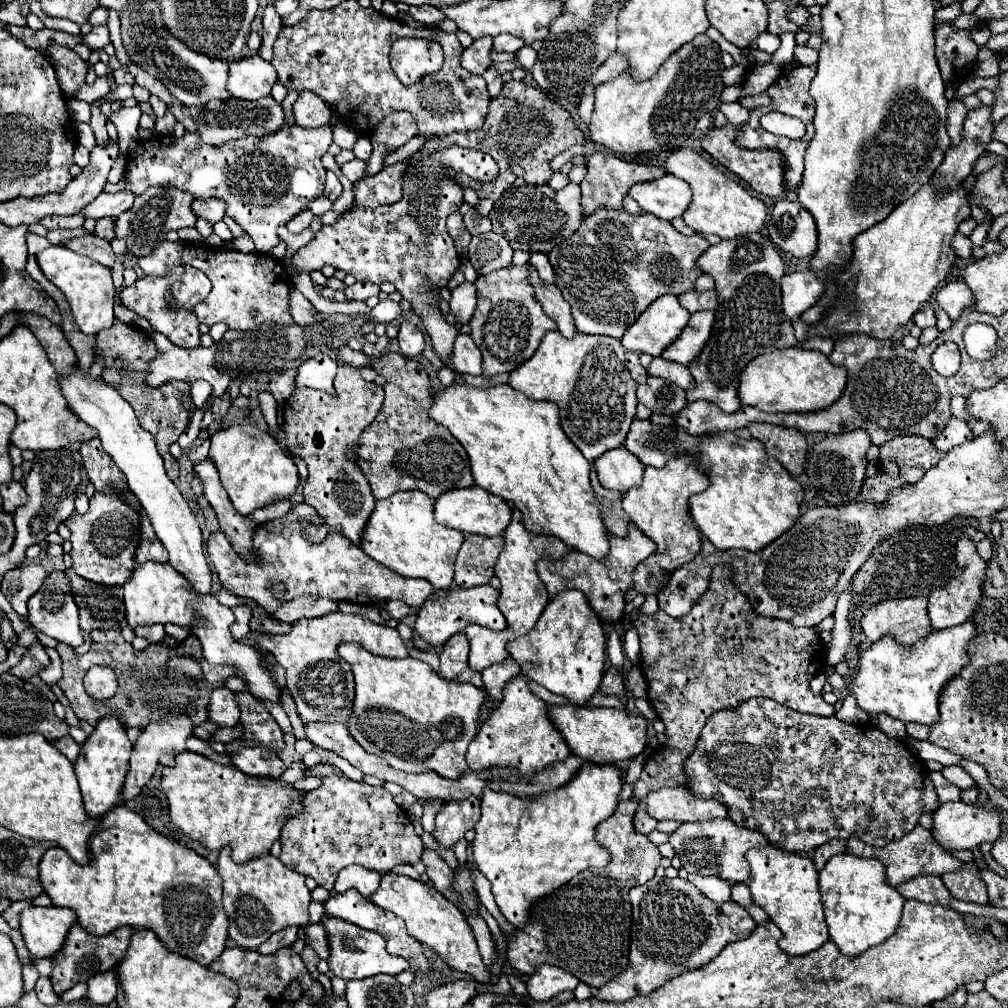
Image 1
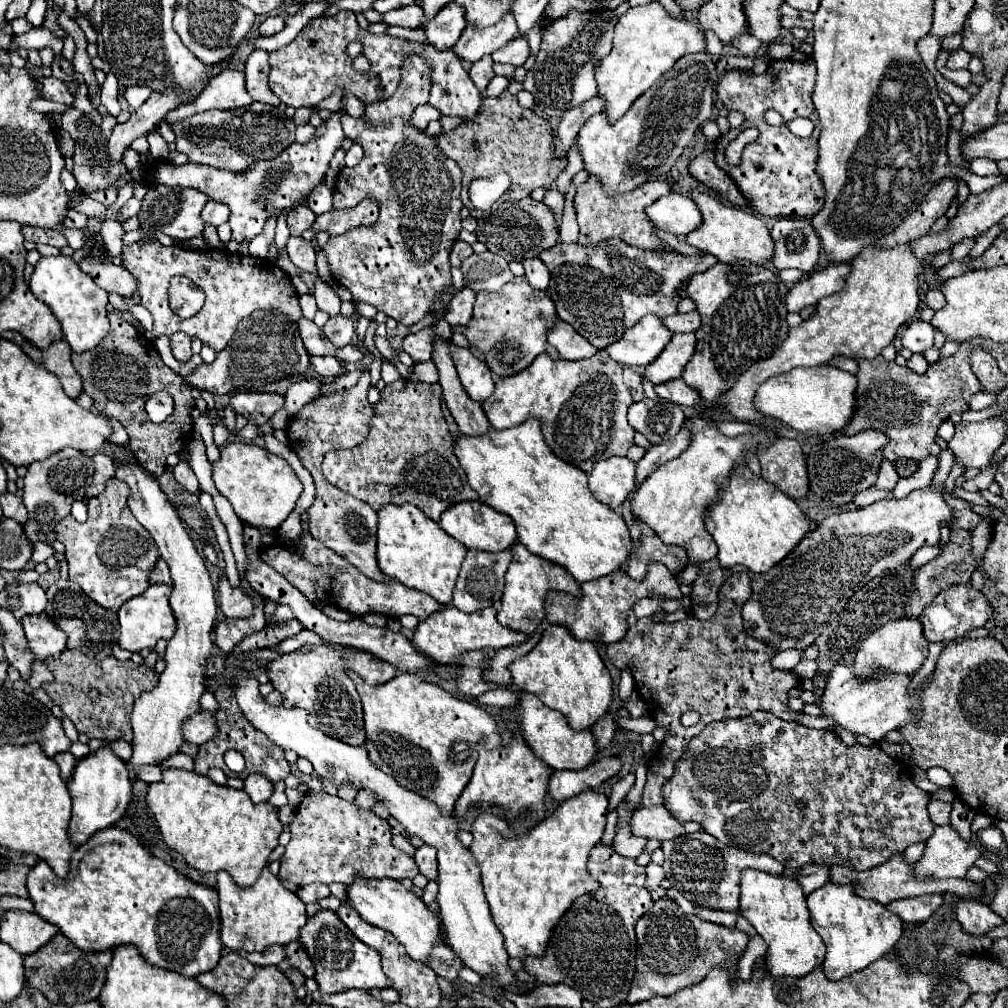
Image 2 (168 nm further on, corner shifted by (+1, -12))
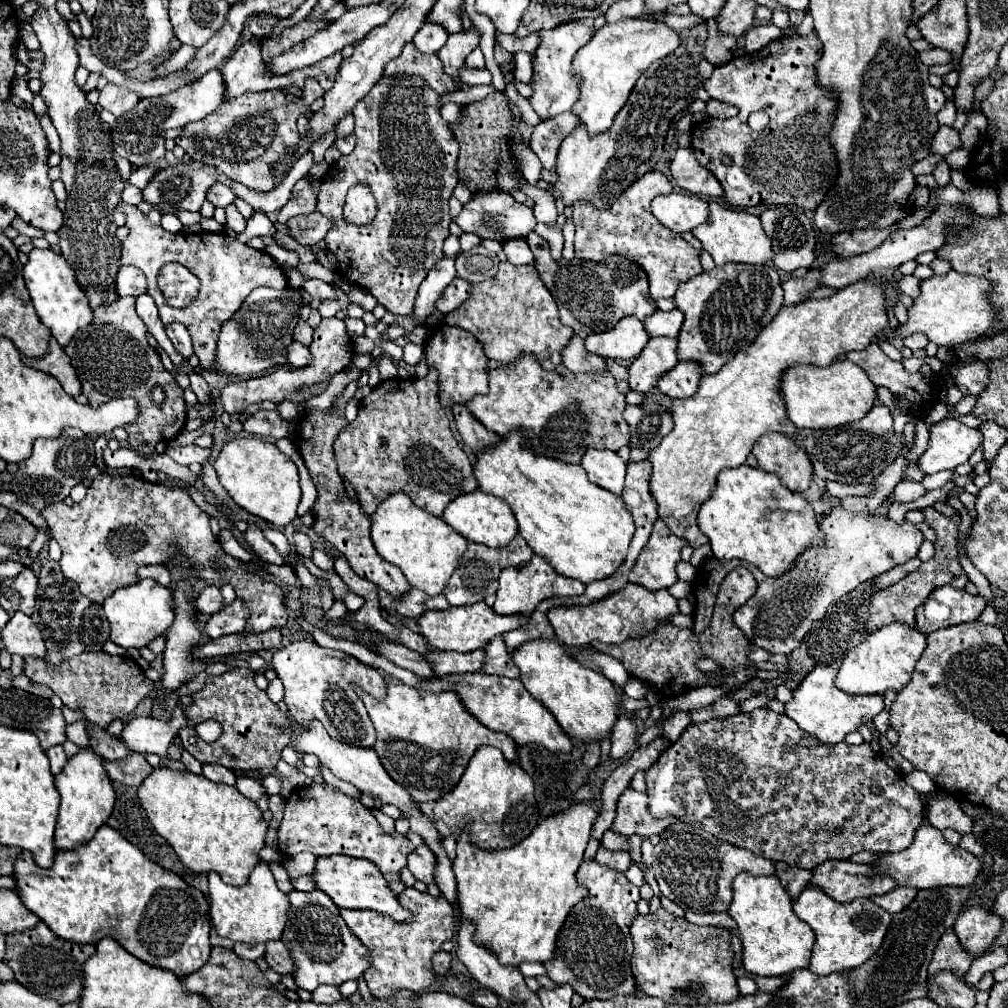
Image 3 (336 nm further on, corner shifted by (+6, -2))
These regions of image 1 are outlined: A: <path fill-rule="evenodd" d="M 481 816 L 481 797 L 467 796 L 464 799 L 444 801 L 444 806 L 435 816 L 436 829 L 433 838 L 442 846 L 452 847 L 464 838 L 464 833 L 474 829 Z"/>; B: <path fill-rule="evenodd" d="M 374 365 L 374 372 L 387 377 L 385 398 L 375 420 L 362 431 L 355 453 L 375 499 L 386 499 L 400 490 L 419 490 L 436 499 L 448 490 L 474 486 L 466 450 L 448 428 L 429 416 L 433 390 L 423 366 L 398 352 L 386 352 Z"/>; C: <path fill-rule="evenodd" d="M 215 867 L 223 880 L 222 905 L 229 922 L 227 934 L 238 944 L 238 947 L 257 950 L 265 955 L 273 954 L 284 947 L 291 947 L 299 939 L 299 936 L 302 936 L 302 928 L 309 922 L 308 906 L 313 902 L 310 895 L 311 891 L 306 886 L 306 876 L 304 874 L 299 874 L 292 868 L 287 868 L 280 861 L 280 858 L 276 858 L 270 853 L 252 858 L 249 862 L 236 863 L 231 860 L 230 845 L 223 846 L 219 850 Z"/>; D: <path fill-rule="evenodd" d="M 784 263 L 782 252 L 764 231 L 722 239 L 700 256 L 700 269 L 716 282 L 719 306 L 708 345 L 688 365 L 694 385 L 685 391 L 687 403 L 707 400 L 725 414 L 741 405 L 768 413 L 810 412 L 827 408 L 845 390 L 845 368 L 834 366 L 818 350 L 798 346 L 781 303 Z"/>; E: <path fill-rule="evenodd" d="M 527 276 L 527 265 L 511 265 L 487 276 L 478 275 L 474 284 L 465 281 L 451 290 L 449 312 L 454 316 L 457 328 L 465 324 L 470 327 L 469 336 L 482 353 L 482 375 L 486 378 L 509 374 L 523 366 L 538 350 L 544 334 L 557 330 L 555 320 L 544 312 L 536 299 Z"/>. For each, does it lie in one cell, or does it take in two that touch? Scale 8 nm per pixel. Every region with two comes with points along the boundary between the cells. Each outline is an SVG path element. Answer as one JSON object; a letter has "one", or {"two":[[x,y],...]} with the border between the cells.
{"A":"one","B":"one","C":{"two":[[301,928],[297,925],[283,927],[272,933],[256,949]]},"D":{"two":[[797,346],[781,347],[758,354],[742,369],[737,383],[737,398],[741,404]]},"E":{"two":[[474,284],[476,305],[468,323]]}}

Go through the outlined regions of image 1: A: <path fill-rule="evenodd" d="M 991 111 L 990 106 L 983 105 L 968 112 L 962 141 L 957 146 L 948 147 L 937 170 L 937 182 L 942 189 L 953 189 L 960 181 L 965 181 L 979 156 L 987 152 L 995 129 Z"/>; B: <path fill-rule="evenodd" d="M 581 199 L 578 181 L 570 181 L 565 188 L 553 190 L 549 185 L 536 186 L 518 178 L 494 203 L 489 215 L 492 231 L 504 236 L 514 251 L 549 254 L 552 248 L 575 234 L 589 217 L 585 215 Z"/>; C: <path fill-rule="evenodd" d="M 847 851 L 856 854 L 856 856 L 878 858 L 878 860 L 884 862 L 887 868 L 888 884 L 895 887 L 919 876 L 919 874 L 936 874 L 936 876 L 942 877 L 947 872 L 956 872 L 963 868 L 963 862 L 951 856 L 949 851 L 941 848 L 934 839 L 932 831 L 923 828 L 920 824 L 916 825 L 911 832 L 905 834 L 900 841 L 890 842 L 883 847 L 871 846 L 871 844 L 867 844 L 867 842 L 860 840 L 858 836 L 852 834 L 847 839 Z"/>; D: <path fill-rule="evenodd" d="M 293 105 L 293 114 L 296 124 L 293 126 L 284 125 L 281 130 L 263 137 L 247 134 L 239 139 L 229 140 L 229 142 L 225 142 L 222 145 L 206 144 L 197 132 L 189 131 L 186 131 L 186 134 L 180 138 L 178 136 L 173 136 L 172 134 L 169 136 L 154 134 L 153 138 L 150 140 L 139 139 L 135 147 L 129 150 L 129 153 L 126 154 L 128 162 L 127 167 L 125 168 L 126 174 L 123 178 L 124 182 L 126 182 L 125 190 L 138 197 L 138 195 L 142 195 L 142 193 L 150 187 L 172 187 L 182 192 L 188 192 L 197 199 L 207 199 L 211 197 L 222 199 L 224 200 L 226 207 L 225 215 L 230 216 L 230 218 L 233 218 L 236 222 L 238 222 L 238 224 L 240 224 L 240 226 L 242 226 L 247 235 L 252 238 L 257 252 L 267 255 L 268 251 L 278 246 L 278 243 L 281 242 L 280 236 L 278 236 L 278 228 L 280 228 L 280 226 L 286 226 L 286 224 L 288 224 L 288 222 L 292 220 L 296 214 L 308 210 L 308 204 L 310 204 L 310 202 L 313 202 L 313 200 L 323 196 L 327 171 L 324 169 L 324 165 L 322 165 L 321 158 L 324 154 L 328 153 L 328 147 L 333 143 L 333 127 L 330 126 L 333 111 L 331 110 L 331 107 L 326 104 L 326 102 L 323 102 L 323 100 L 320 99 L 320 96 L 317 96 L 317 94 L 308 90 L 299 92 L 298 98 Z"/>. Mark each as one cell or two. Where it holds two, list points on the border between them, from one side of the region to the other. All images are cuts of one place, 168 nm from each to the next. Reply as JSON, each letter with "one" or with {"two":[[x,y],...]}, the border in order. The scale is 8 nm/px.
{"A":"one","B":"one","C":"one","D":{"two":[[295,125],[299,124],[304,127],[329,125]]}}

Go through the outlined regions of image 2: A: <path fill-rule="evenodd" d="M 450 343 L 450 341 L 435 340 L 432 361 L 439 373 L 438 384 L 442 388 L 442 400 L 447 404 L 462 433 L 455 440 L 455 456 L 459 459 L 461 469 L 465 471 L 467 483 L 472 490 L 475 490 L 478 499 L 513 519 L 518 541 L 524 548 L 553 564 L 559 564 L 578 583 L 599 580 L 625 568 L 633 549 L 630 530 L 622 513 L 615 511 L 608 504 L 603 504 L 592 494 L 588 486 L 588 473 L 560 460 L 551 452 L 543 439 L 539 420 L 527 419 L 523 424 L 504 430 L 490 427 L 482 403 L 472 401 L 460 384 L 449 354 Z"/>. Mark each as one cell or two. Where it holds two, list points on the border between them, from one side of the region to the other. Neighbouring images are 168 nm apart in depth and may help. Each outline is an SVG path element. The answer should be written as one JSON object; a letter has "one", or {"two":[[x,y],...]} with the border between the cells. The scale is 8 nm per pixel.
{"A":{"two":[[490,427],[483,435],[462,435]]}}

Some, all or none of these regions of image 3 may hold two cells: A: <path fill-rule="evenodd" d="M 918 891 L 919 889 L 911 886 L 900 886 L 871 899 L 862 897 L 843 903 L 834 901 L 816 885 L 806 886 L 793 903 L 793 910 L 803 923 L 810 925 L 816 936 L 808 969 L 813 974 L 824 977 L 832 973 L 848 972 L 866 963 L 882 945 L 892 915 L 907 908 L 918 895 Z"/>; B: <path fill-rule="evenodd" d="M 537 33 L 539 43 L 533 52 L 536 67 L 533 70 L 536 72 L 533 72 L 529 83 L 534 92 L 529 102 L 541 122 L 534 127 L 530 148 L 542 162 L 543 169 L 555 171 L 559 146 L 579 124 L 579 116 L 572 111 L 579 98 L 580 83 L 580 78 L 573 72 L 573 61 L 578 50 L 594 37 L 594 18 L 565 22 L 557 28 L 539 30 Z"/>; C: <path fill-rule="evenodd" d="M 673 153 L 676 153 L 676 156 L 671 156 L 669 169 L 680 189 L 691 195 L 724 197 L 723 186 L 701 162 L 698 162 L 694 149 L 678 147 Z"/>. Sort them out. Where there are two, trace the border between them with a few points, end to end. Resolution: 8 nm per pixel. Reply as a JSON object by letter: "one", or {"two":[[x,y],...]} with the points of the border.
{"A":{"two":[[871,900],[875,901],[891,915]]},"B":{"two":[[571,109],[556,114],[541,121]]},"C":"one"}

